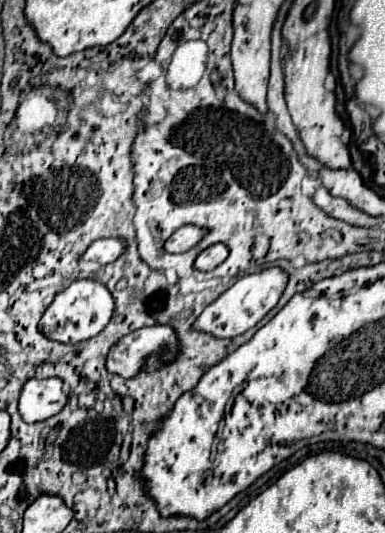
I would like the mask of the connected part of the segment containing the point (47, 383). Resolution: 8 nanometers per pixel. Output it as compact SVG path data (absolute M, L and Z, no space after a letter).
M29 378L21 386L19 396L19 414L25 422L41 422L63 410L67 404L67 394L63 390L63 382L59 378Z

